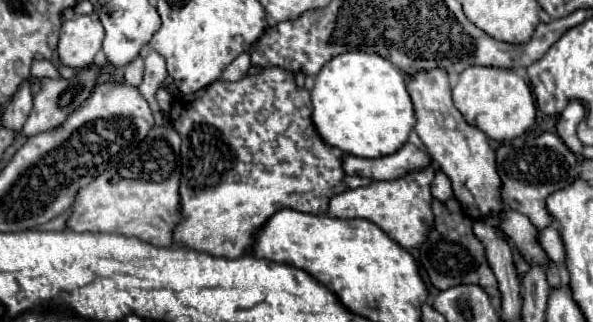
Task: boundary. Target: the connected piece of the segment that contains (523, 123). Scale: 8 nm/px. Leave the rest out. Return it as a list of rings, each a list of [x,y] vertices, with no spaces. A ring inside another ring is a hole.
[[[470,66],[460,74],[458,86],[452,90],[452,96],[456,108],[460,110],[460,114],[464,114],[464,120],[496,142],[508,142],[524,134],[536,118],[536,106],[530,86],[524,78],[514,74],[514,70]]]

